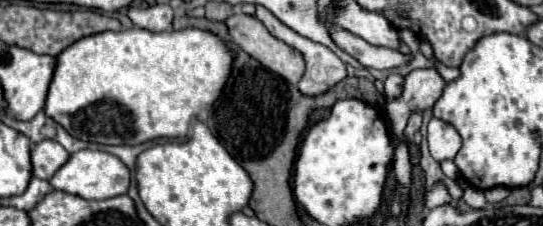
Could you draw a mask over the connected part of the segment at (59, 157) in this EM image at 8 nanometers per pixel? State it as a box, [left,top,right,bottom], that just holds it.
[31,140,69,180]

